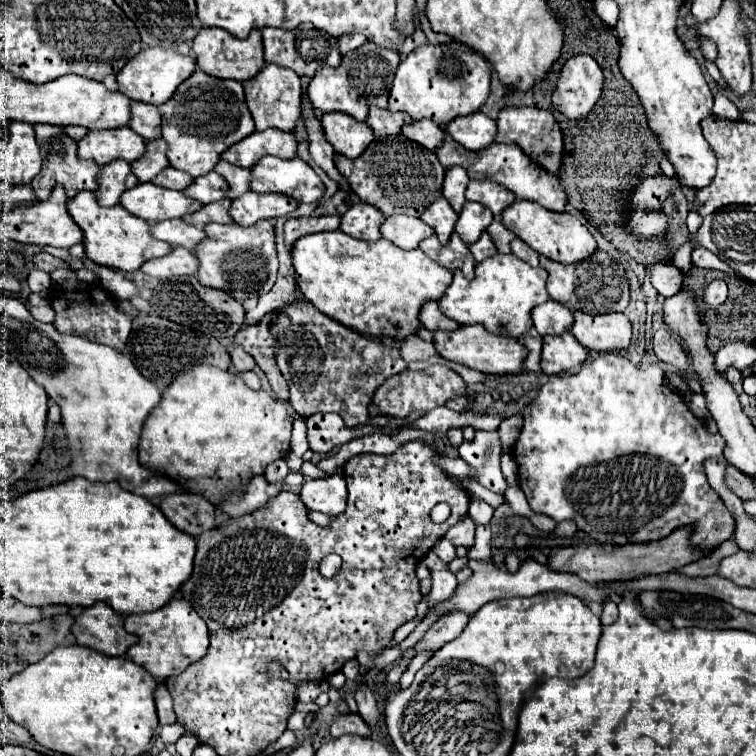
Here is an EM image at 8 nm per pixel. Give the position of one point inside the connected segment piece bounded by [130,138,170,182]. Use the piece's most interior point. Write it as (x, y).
(147, 168)

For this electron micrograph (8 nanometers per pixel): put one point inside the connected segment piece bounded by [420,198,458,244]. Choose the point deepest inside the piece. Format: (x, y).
(440, 216)

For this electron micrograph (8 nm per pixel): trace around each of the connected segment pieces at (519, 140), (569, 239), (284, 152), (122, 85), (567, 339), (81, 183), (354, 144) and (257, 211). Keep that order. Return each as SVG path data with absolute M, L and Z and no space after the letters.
M522 106L522 108L504 108L498 114L498 134L496 134L496 142L504 142L504 144L518 144L522 148L522 152L540 168L544 168L550 174L558 176L562 158L564 158L564 136L562 130L558 126L558 122L554 120L552 112L548 110L540 110L540 108L530 108L530 106Z
M516 200L502 212L502 222L520 240L524 240L532 250L536 250L538 254L542 254L550 260L562 262L562 264L586 260L588 256L592 256L592 252L596 252L594 236L588 232L588 228L576 216L572 216L568 212L552 212L530 200Z
M268 128L264 132L252 132L232 148L228 148L222 158L230 164L252 168L262 156L272 154L278 158L294 158L298 148L298 140L294 132L280 132L276 128Z
M162 46L146 48L138 56L128 60L128 64L116 74L118 90L132 100L160 106L174 94L178 84L184 82L194 72L194 68L196 68L194 58L178 54L174 48L162 48Z
M572 332L544 338L542 372L548 376L562 374L574 366L580 366L586 358L588 358L588 350L580 346L580 342L572 336Z
M34 124L34 132L36 132L36 142L40 146L40 154L44 160L40 174L32 180L32 186L34 186L38 200L48 200L48 196L56 184L62 184L66 188L68 198L74 198L82 190L96 192L102 168L94 160L84 160L78 156L78 144L64 132L64 126Z
M344 112L322 114L320 122L326 140L334 146L338 154L344 154L346 158L360 156L360 152L364 152L364 148L374 140L372 128L366 122L356 122Z
M246 192L244 196L232 200L230 216L240 226L252 226L258 220L288 216L298 208L298 202L290 196L280 194L258 194L258 192Z

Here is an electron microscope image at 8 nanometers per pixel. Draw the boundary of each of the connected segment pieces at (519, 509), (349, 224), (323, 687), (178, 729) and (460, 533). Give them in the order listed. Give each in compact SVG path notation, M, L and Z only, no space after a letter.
M508 486L506 492L504 492L504 498L510 504L510 508L514 510L514 514L520 514L520 516L526 516L526 518L534 516L534 512L528 506L528 500L526 500L524 492L518 486Z
M356 202L350 206L346 214L342 214L340 230L352 238L360 240L378 240L380 224L384 222L384 214L366 202Z
M310 680L306 684L300 684L300 688L298 688L298 700L302 704L310 704L310 702L314 702L318 698L320 692L326 692L328 688L330 686L328 686L326 680Z
M180 724L162 726L162 730L160 730L160 740L164 742L164 746L168 746L168 744L174 744L182 734L184 734L184 728L182 728Z
M466 516L464 520L460 520L458 524L454 524L442 538L450 540L454 546L464 546L464 548L470 548L474 544L474 522L470 520L470 516Z

